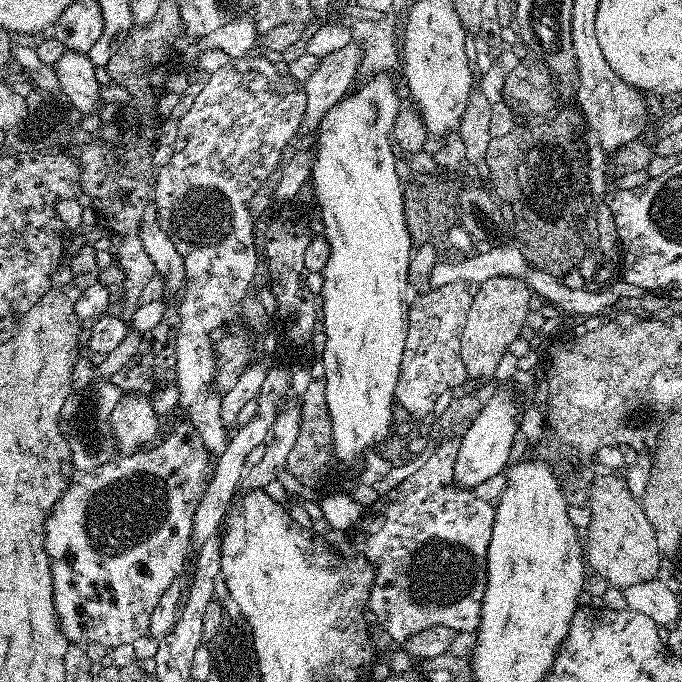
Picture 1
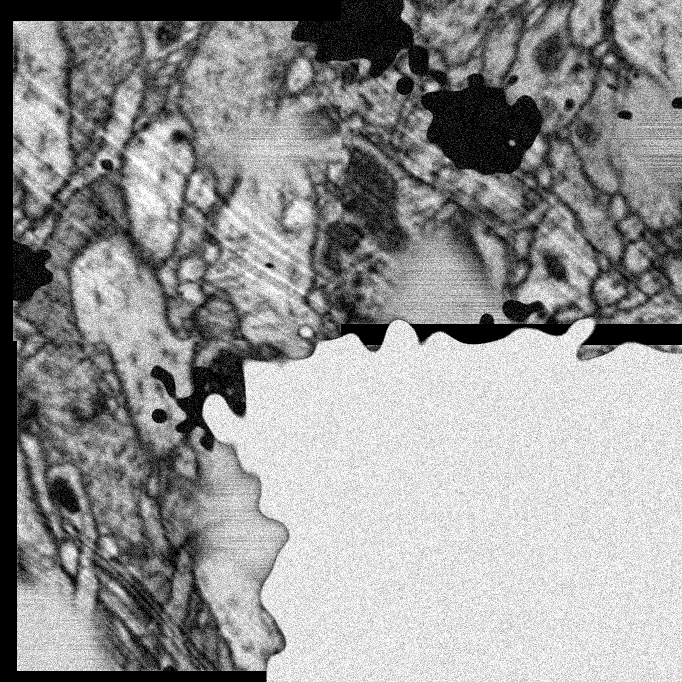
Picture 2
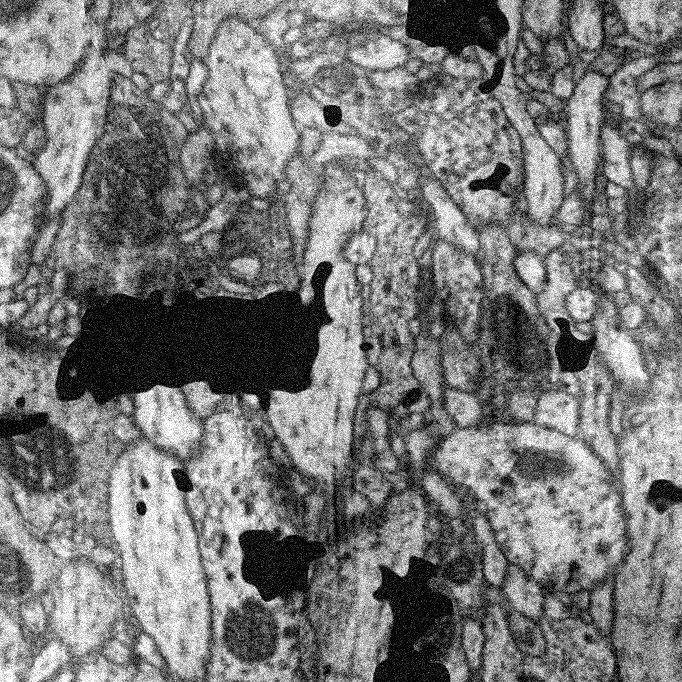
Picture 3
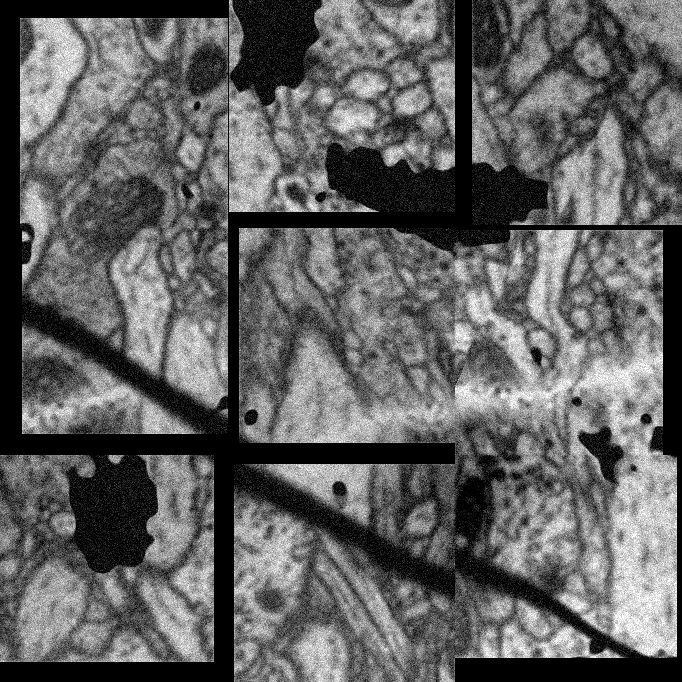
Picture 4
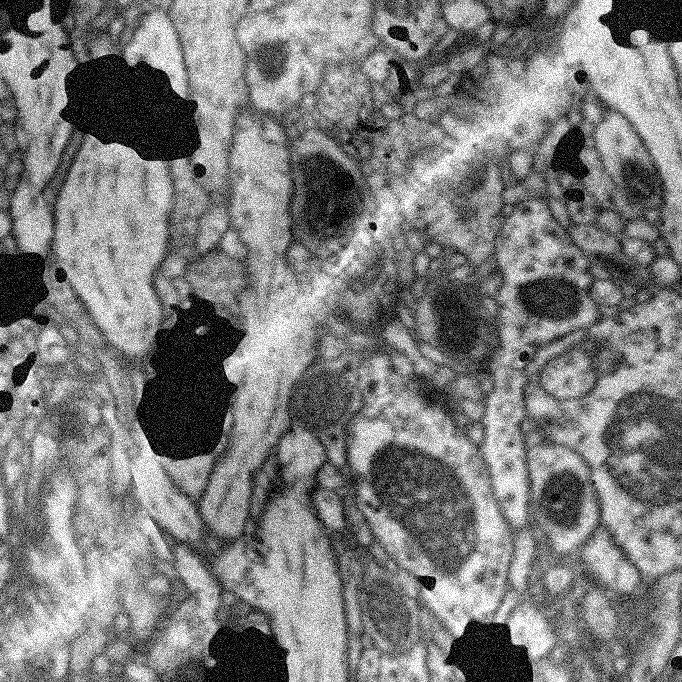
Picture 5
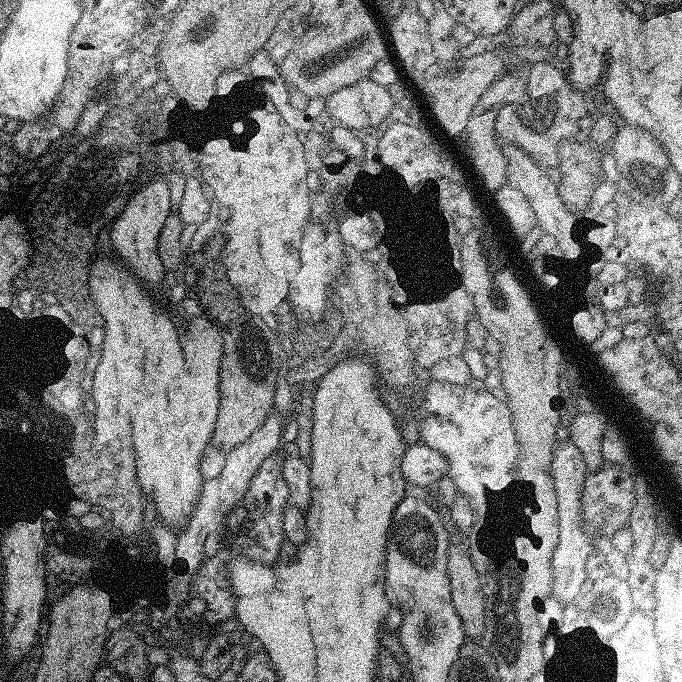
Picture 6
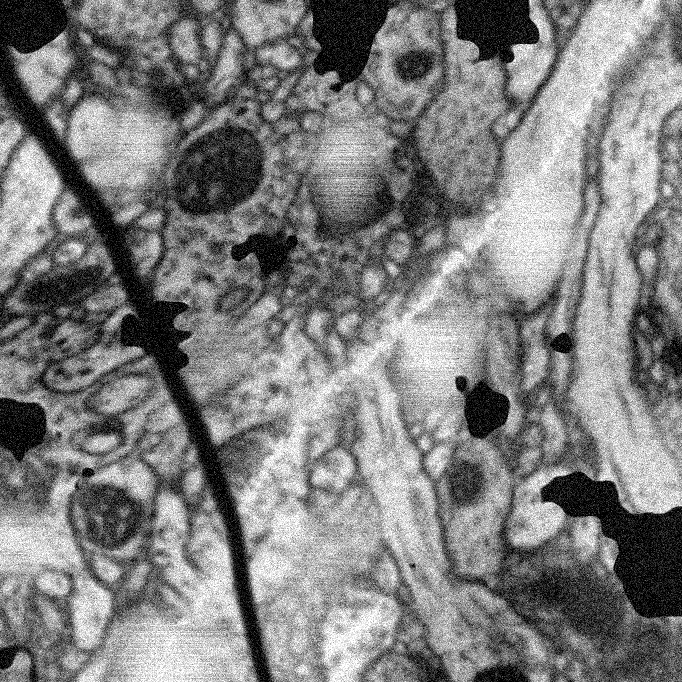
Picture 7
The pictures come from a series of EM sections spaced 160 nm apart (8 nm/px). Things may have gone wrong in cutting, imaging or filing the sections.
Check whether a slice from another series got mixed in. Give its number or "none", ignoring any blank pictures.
none

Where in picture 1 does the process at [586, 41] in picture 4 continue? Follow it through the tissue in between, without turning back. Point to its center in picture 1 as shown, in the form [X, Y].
[78, 27]

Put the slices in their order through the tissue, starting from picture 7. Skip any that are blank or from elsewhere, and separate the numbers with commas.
7, 5, 2, 6, 4, 3, 1

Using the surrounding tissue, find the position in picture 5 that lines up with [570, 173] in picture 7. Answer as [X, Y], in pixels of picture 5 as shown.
[85, 157]

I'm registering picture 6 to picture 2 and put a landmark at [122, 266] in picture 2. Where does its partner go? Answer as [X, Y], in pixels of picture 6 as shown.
[117, 226]

